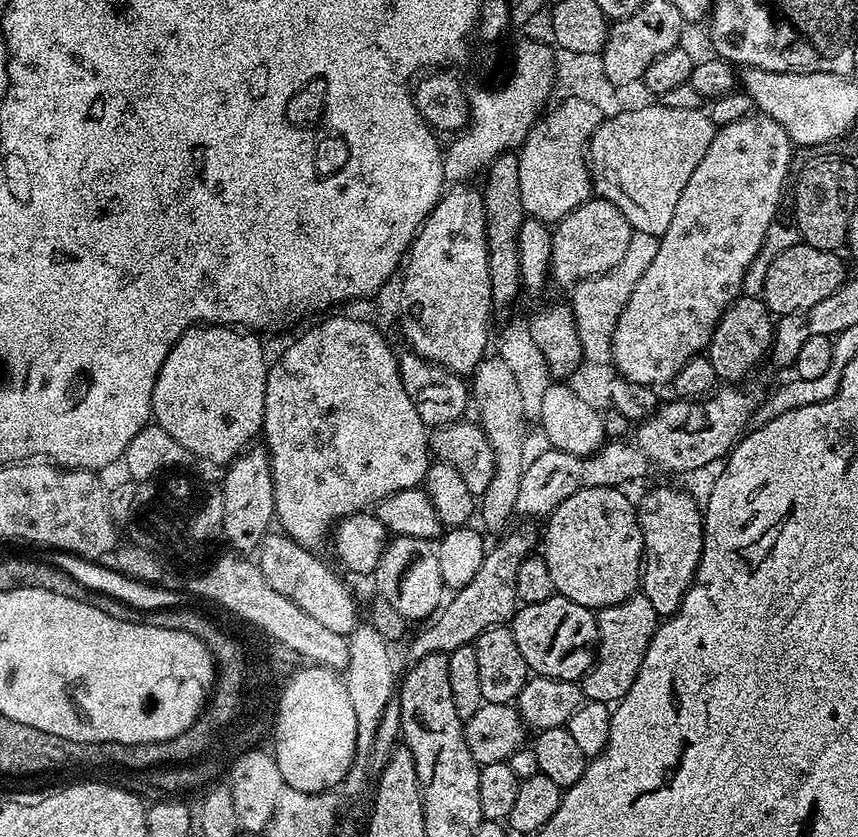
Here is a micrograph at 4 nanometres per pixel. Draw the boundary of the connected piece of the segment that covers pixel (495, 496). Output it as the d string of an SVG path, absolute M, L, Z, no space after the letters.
M485 358L480 361L476 371L470 376L470 396L474 408L480 411L478 423L484 429L488 444L496 455L494 478L490 478L490 486L478 498L478 516L484 519L482 528L485 533L503 533L511 516L517 515L516 503L520 479L526 467L524 456L524 432L520 429L520 419L526 416L522 397L518 392L518 382L510 366L501 358Z

